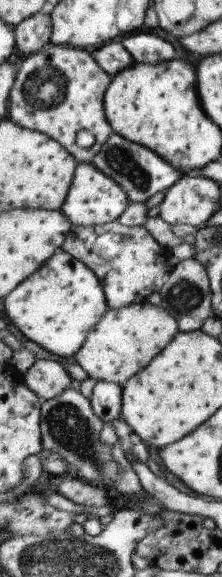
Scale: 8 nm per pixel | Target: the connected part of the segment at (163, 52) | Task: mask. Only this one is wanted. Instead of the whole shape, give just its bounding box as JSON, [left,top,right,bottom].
[122,30,176,65]

